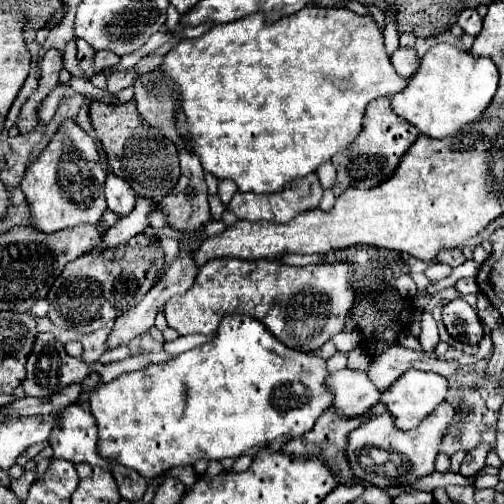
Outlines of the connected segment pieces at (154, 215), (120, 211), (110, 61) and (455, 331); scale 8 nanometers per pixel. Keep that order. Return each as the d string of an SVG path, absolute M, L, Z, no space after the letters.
M158 207L158 209L154 209L154 211L150 211L150 215L148 215L148 225L150 225L150 227L156 227L156 229L172 227L172 225L168 223L166 213L164 213L160 207Z
M108 173L106 177L106 187L104 187L104 193L106 193L106 203L108 203L108 209L114 211L120 219L130 215L130 211L134 209L134 203L136 203L136 195L134 191L130 191L128 183L112 173Z
M96 51L96 55L94 55L94 65L96 65L98 71L102 71L104 67L116 65L118 61L120 61L120 57L114 55L114 53L110 53L110 51Z
M454 299L444 307L444 325L454 339L464 341L464 343L476 345L484 335L484 327L478 315L462 299Z

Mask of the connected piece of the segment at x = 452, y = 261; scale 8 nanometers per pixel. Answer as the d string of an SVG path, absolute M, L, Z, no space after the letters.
M446 249L446 251L440 251L438 253L438 257L436 257L436 261L440 261L440 263L446 263L446 265L450 265L450 267L456 267L456 265L460 265L460 263L464 263L466 261L466 257L462 255L462 251L460 249Z

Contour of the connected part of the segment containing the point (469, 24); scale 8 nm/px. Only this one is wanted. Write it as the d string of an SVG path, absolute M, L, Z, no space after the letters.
M468 9L468 11L462 11L462 15L458 17L458 25L466 33L470 33L470 35L476 37L480 33L480 29L482 29L482 17L478 15L476 9Z

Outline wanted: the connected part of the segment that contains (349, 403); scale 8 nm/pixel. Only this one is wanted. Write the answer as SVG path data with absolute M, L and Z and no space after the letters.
M336 371L328 377L328 385L334 391L334 407L340 417L362 415L380 401L380 391L366 371Z

